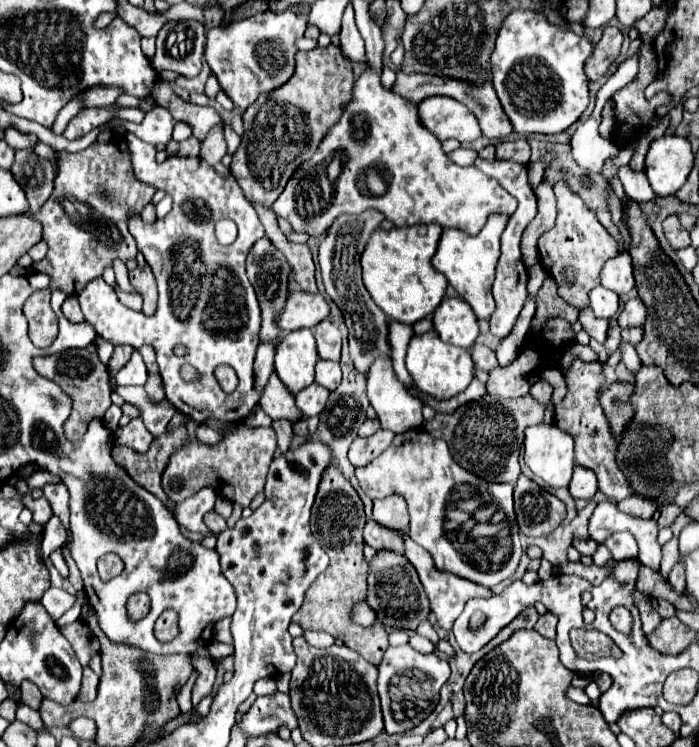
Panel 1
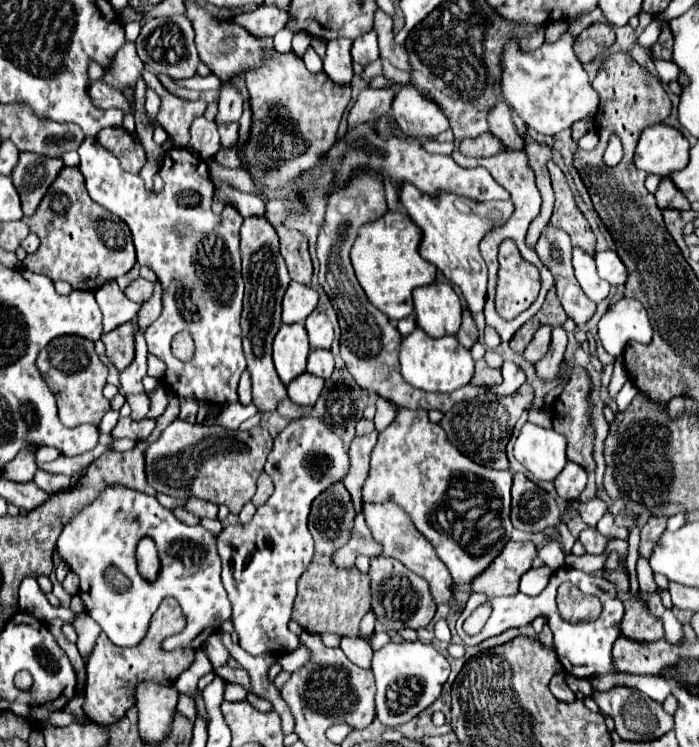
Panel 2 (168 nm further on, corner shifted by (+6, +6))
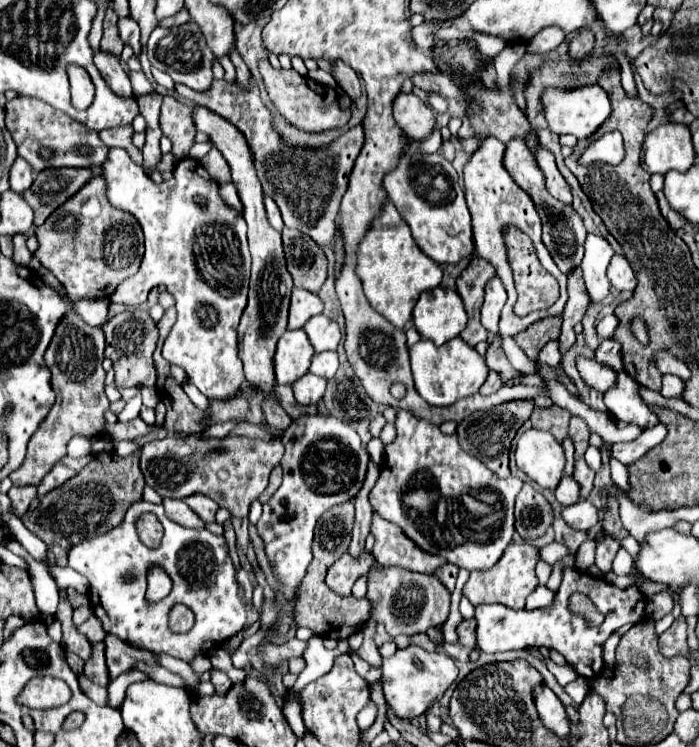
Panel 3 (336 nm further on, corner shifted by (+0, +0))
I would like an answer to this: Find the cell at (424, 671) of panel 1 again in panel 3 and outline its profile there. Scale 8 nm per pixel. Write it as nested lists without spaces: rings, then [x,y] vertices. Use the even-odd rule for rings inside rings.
[[[415,645],[397,649],[397,653],[393,657],[383,659],[381,665],[381,683],[383,683],[385,701],[397,717],[409,721],[415,721],[417,717],[433,709],[433,705],[437,705],[443,699],[445,691],[455,679],[457,679],[457,667],[449,655],[445,655],[443,651],[427,653],[425,649]],[[415,659],[421,663],[421,667],[415,665]]]

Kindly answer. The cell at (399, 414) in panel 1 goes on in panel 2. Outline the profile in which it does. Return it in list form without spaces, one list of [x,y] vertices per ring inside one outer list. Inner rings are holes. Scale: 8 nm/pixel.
[[[377,399],[377,413],[375,413],[375,429],[383,431],[395,419],[395,407],[387,399]]]

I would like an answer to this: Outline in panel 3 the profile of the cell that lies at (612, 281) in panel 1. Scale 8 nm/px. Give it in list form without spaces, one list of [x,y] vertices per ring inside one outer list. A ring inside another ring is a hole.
[[[613,255],[607,277],[617,291],[633,291],[635,289],[635,273],[623,255]]]

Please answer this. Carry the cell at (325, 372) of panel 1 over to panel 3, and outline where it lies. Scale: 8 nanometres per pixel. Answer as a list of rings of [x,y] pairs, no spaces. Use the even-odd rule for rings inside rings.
[[[325,351],[325,353],[317,353],[313,357],[309,373],[317,375],[317,377],[323,377],[323,379],[331,379],[331,377],[335,377],[337,367],[339,367],[337,353],[335,351]]]

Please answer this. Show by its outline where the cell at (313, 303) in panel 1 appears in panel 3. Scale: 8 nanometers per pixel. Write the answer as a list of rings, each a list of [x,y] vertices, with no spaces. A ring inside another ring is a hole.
[[[293,289],[291,307],[289,307],[289,329],[301,329],[311,317],[323,311],[323,301],[319,295],[305,289]]]

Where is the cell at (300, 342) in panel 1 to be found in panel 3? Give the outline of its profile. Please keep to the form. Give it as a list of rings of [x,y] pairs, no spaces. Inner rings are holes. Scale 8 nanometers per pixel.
[[[303,329],[285,331],[277,343],[275,353],[275,377],[279,385],[293,385],[305,373],[309,373],[311,357],[315,349],[311,347],[307,333]]]

